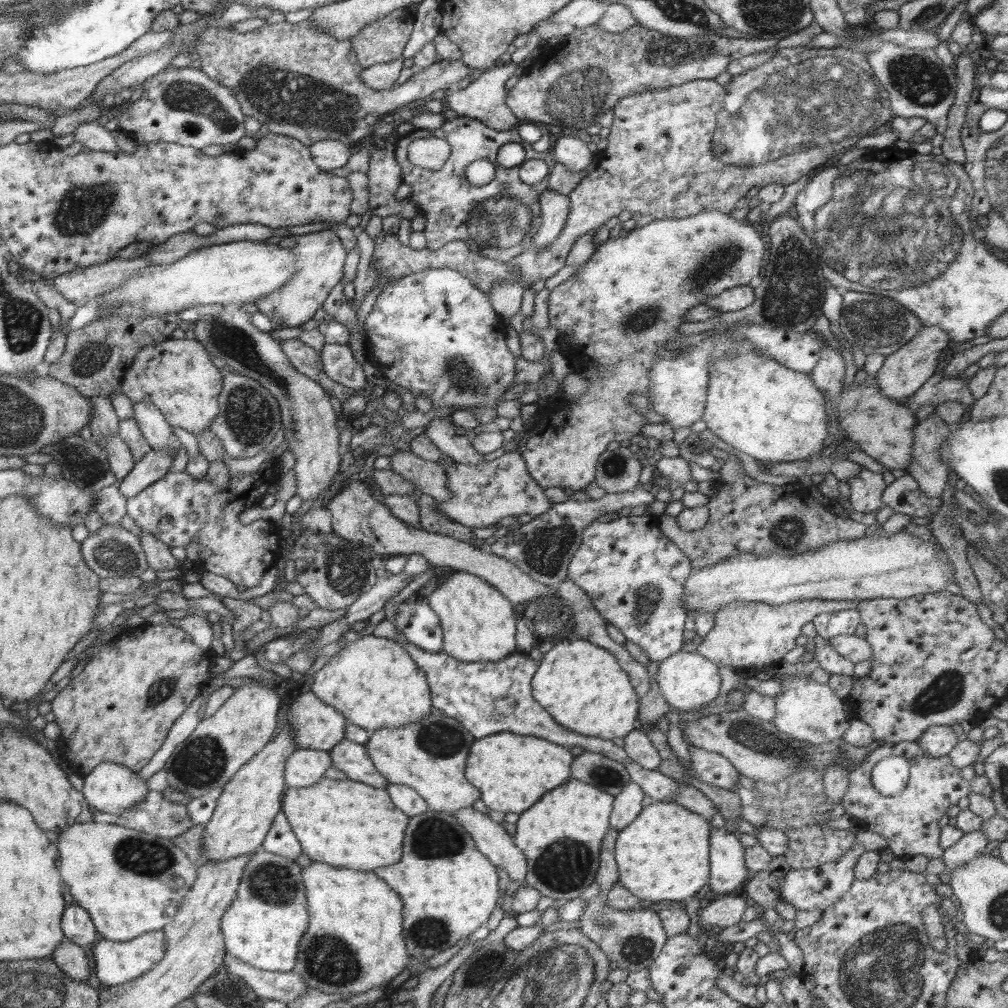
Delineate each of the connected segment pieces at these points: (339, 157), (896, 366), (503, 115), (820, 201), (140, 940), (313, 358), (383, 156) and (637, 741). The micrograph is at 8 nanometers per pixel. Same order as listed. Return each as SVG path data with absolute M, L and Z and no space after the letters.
M322 140L309 147L311 159L322 171L343 168L353 154L350 144L338 140Z
M939 326L920 327L906 344L885 358L883 366L874 376L879 392L897 401L910 398L935 373L939 363L938 356L950 342L948 333Z
M498 63L485 71L478 72L478 77L466 88L451 87L444 98L445 109L454 110L460 117L478 119L486 126L492 126L494 130L508 130L513 128L513 125L517 127L520 122L505 103L506 92L504 89L506 82L512 78L516 67L517 63Z
M836 165L822 170L820 174L808 182L804 190L800 190L796 195L794 208L798 212L798 223L808 238L814 238L814 214L816 214L816 210L832 200L834 180L845 170L846 166L837 167Z
M163 931L146 932L146 934L124 942L103 938L92 950L98 982L113 987L137 979L141 974L147 973L154 965L157 965L157 962L164 956L165 942L166 935Z
M298 337L282 340L281 347L299 373L315 380L326 392L332 392L334 398L338 398L340 402L356 395L355 389L334 382L334 379L325 373L319 352Z
M396 146L374 149L370 154L368 176L368 209L372 216L399 215L411 220L420 212L410 198L398 201L395 193L403 184L402 169L395 156Z
M638 729L630 731L624 737L623 750L631 760L634 760L646 770L658 771L661 765L660 754L656 751L648 736Z

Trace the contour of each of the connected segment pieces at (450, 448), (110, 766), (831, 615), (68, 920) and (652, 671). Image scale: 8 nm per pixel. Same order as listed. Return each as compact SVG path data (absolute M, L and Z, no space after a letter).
M434 418L426 426L425 435L453 461L462 464L475 465L485 463L484 454L478 452L472 445L467 436L455 433L453 426L441 420Z
M102 762L84 777L82 788L83 797L88 804L100 812L107 812L118 816L126 809L132 809L140 802L150 790L146 787L146 778L137 776L137 773L126 766L114 762Z
M857 609L841 610L838 612L822 612L815 616L813 622L816 632L824 640L834 636L854 636L861 618Z
M76 902L64 909L61 916L61 929L66 939L81 947L88 947L88 944L96 942L97 930L89 912Z
M651 661L647 670L652 677L652 686L644 697L639 698L639 718L643 727L652 728L658 724L662 716L670 711L670 706L664 701L655 680L658 673L658 663Z

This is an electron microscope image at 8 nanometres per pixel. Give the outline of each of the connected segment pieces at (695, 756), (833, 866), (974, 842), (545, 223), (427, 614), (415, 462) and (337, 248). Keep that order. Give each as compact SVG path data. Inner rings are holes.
M689 748L692 766L702 782L732 791L731 788L740 785L738 771L723 756L714 752L707 752L700 748Z
M856 840L840 858L825 862L809 869L789 870L779 886L782 899L797 910L824 910L842 900L855 879L854 867L860 855L865 851L863 845Z
M980 830L963 833L953 846L943 852L946 872L952 872L965 862L982 855L988 843L987 836Z
M547 189L540 196L539 204L540 227L532 242L539 247L545 247L552 244L562 232L570 214L570 200L564 194Z
M406 601L400 603L394 622L406 640L422 650L432 653L444 650L440 618L429 604Z
M400 450L389 457L390 468L418 487L422 493L430 495L436 502L451 497L442 464L415 455L412 451Z
M330 229L302 235L290 234L276 245L290 249L291 253L295 254L294 277L290 277L290 281L286 282L284 287L275 289L254 303L262 314L274 321L284 322L284 327L301 326L313 318L330 292L343 280L343 268L348 251L341 245L336 233Z

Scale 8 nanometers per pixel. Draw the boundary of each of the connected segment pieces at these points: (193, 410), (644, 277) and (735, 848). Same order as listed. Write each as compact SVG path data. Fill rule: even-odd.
M168 339L145 346L124 371L121 389L136 402L150 401L172 426L198 436L210 430L219 411L217 396L223 374L212 363L208 351L194 339Z
M710 211L691 215L687 218L668 218L662 220L654 220L647 226L642 228L632 229L627 233L623 233L620 237L615 239L608 239L604 243L598 243L595 253L579 268L578 274L572 276L570 280L562 282L559 286L556 286L552 292L550 292L550 298L548 301L548 318L549 324L556 326L561 338L559 347L568 339L566 332L572 330L572 340L566 342L566 350L570 354L580 354L582 345L584 345L584 366L586 368L598 368L596 374L587 379L589 384L588 390L585 393L579 395L579 403L573 403L570 401L561 401L554 398L547 399L547 406L539 407L539 418L536 420L532 429L528 430L529 436L526 438L526 442L517 451L522 455L524 462L527 466L529 475L544 489L557 486L557 487L569 487L574 489L584 490L585 486L588 486L590 482L595 480L595 470L598 462L598 457L606 450L606 446L610 442L621 442L622 440L629 440L632 436L636 436L640 433L640 429L646 425L647 419L644 415L640 415L638 411L630 403L632 394L646 395L649 392L649 386L651 380L649 377L651 366L654 366L655 362L658 362L659 358L663 356L675 356L677 352L681 352L683 348L687 348L688 344L681 343L678 345L677 339L682 336L679 333L679 326L685 322L685 316L688 310L694 306L706 304L707 300L717 296L724 292L724 290L734 288L736 286L748 286L753 278L761 276L762 274L762 256L766 252L766 246L764 245L766 238L763 234L758 233L751 224L745 220L735 220L729 214L723 214L719 211ZM668 342L676 342L676 349L668 348Z
M712 826L710 832L710 896L741 892L743 882L751 874L745 865L745 847L728 827Z

